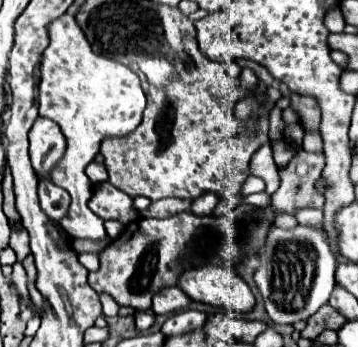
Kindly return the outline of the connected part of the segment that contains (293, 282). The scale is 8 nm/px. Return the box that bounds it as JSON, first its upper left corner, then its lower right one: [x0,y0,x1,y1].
[254,225,336,323]

